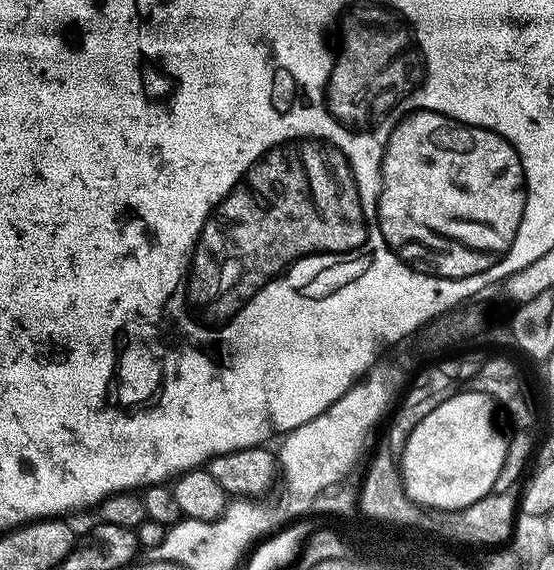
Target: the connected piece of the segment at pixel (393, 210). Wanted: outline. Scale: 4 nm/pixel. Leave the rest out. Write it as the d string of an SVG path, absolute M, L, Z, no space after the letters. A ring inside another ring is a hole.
M414 110L413 113L401 120L391 132L389 142L385 145L385 155L381 165L381 195L377 205L377 219L381 222L381 231L385 237L385 242L391 247L400 247L400 242L410 242L415 244L418 240L417 226L427 224L433 228L439 228L437 240L441 240L443 248L447 248L447 234L445 234L445 220L455 220L457 214L471 214L471 208L463 206L495 206L495 208L505 208L505 228L495 230L497 236L489 236L489 242L497 240L497 246L491 248L507 248L507 242L515 240L515 232L519 228L519 220L523 220L523 208L525 207L525 190L519 190L519 186L525 186L525 182L519 182L519 172L525 172L521 158L515 152L515 148L506 138L499 136L490 130L484 130L482 126L468 126L466 122L457 122L447 114L440 114L437 110ZM513 168L517 172L517 178L511 178L511 182L503 182L503 170ZM469 172L475 174L475 186L467 188L465 184L459 190L459 174L463 176L461 180L467 180ZM499 182L499 192L489 192L493 186Z

